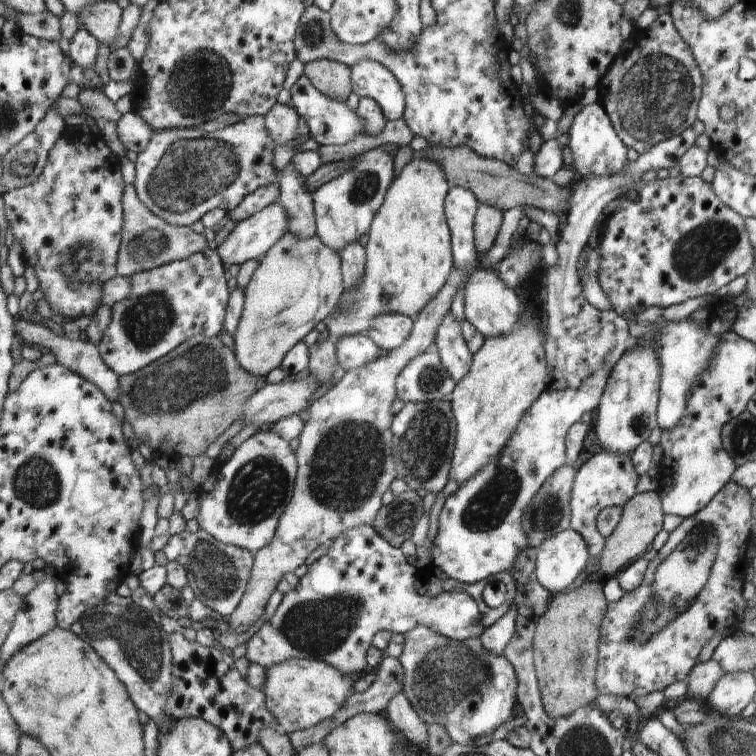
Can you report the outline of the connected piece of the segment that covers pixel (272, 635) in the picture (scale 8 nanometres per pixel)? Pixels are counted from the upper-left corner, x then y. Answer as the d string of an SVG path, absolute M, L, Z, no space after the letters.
M373 525L356 526L345 530L338 538L329 544L328 548L325 548L321 555L318 555L316 559L313 559L313 561L308 564L308 571L304 576L299 578L296 588L288 591L288 594L284 594L274 615L267 620L260 630L247 642L247 652L245 656L252 664L260 664L260 666L263 666L265 669L291 658L316 659L327 662L330 666L335 666L336 670L344 674L349 674L352 677L355 675L360 677L367 672L366 653L368 652L368 648L373 645L375 634L382 630L388 630L388 632L392 634L398 633L405 635L420 625L427 626L430 630L435 630L438 634L443 634L445 637L451 639L467 641L468 639L479 639L482 636L486 628L479 618L478 605L476 605L476 601L471 595L456 591L442 592L442 594L438 594L438 596L434 596L434 598L428 597L426 594L416 594L416 592L414 592L414 574L418 574L418 571L414 570L414 566L410 566L410 564L406 562L404 553L398 550L398 548L392 548L392 545L388 544L388 542L374 530Z

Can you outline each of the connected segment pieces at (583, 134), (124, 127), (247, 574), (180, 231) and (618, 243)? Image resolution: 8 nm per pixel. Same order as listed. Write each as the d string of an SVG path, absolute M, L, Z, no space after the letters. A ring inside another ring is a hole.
M600 101L578 110L567 134L569 138L567 145L572 153L572 166L583 178L589 176L611 177L612 174L618 174L627 168L624 166L626 164L627 145L619 137L619 133L611 122L611 117Z
M128 111L116 122L116 134L120 144L125 146L126 150L140 154L148 146L153 130L150 130L148 124L144 124L144 120L138 114Z
M202 529L194 533L182 531L171 535L163 551L169 562L176 561L186 568L190 590L200 602L212 608L216 617L226 619L235 612L243 594L247 592L248 581L251 580L255 562L255 555L251 551L220 542Z
M132 184L126 186L122 205L123 227L116 261L116 272L122 277L129 277L136 272L149 271L169 262L186 260L208 247L208 241L203 234L196 233L190 227L170 226L165 220L150 212L140 202Z
M679 175L665 179L655 178L649 182L640 178L640 180L630 182L628 186L624 186L624 192L622 192L616 200L618 201L618 207L614 212L608 214L608 222L602 240L596 245L596 248L600 250L600 262L602 263L602 269L598 274L598 282L603 292L608 297L612 310L615 310L616 314L623 315L627 321L632 320L632 318L630 318L632 314L650 309L651 306L665 309L691 298L706 296L716 297L716 292L718 292L722 286L730 284L730 282L738 278L738 276L745 276L744 274L754 268L755 247L751 242L751 235L748 234L746 219L739 212L732 210L732 207L725 204L715 193L715 189L711 183L704 181L702 177ZM629 190L637 191L638 200L630 200L628 197Z

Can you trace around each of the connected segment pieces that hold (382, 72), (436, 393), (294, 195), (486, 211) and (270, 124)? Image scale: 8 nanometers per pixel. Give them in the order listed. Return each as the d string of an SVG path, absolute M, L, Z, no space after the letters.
M368 58L352 65L352 86L360 97L374 100L382 109L386 121L404 114L404 92L396 77L380 62Z
M432 346L411 361L398 378L398 396L402 402L449 401L455 379L440 364L440 354Z
M289 162L277 176L280 186L278 202L285 206L290 219L290 229L287 232L300 235L300 238L312 238L316 235L316 221L312 194L304 184L302 176Z
M481 203L479 213L476 214L475 226L477 252L490 252L495 245L494 240L498 240L496 234L499 234L500 224L503 224L502 210L490 204Z
M279 104L264 116L264 124L274 145L287 145L290 140L298 137L300 115L293 106Z

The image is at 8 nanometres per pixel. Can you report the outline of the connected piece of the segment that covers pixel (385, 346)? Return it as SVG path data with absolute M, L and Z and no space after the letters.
M380 314L372 322L372 328L365 333L369 340L382 350L394 350L404 344L411 336L415 321L404 314Z

